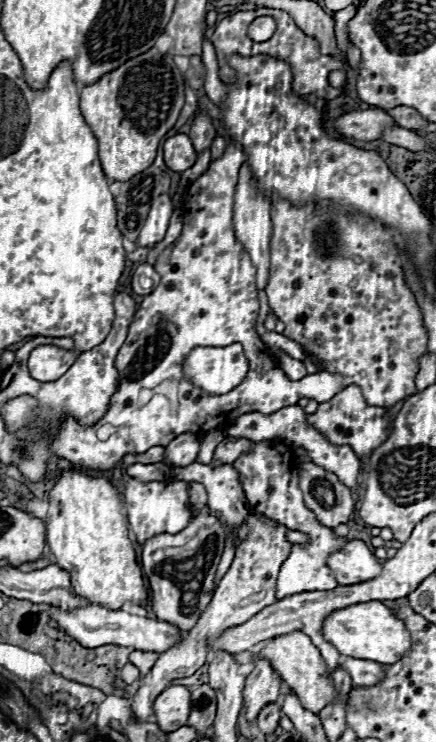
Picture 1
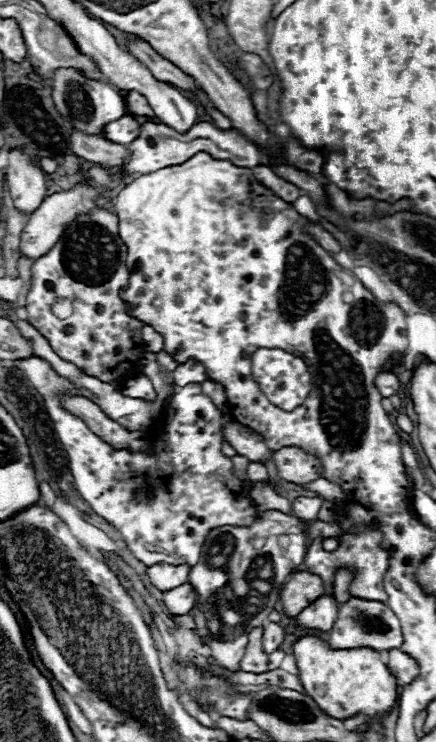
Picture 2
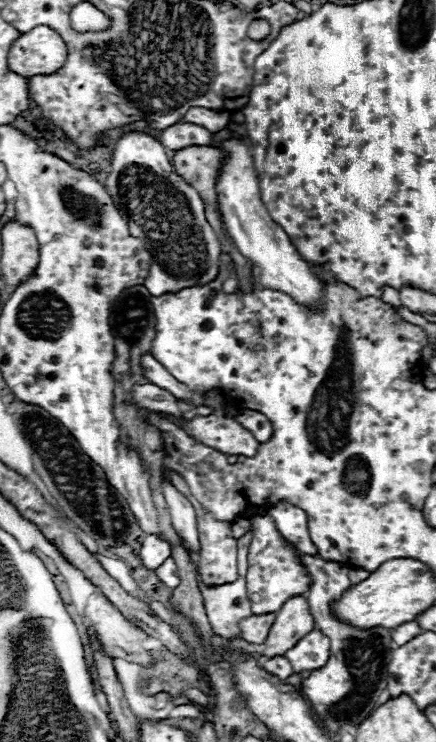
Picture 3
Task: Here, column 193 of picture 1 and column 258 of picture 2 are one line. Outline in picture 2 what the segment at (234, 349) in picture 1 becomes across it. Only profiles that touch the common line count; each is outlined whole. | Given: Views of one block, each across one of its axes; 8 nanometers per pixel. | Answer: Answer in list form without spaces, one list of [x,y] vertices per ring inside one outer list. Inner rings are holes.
[[[260,348],[252,356],[252,376],[260,384],[266,398],[274,406],[280,406],[282,410],[294,410],[296,406],[300,406],[308,398],[308,394],[312,390],[312,376],[310,376],[304,360],[294,356],[294,354],[288,354],[284,350]]]

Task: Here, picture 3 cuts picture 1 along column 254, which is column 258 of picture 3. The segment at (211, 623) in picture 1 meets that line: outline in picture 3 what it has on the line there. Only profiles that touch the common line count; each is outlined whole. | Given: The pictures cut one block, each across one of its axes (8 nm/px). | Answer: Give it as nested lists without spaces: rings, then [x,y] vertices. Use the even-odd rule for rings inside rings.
[[[256,516],[252,522],[254,534],[250,542],[248,552],[248,574],[246,574],[246,588],[248,588],[248,600],[252,604],[254,614],[266,614],[266,612],[278,612],[282,604],[292,598],[300,596],[310,590],[312,578],[308,578],[308,570],[304,570],[298,554],[294,552],[294,546],[282,538],[278,532],[272,516]]]

